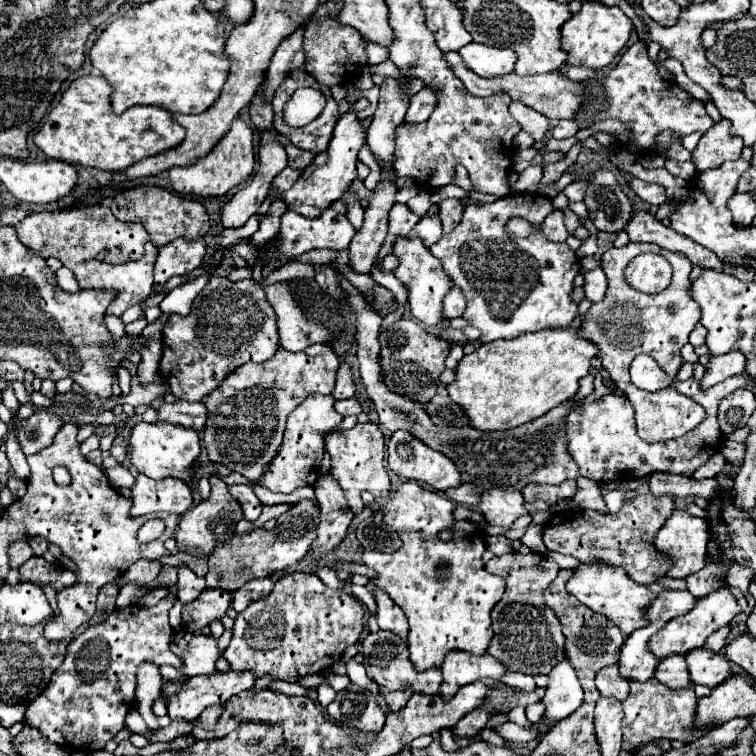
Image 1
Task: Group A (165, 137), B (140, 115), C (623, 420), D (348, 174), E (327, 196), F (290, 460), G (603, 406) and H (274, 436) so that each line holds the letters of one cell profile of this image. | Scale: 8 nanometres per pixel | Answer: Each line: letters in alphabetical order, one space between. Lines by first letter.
A B
C G
D E
F
H

